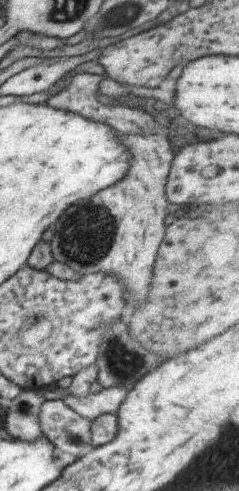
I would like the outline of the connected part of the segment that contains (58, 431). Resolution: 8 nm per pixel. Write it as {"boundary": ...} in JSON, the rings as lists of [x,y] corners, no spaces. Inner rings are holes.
{"boundary":[[[61,399],[46,400],[41,407],[43,435],[62,452],[80,457],[90,453],[91,421],[68,407]]]}

